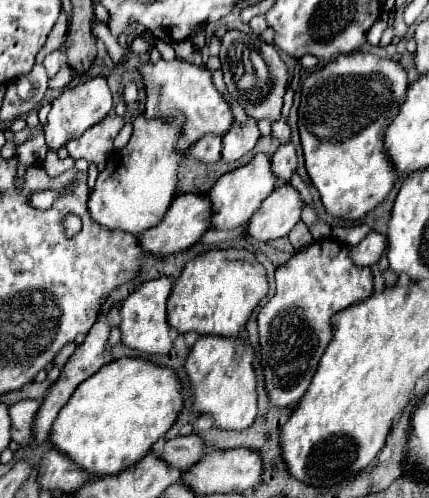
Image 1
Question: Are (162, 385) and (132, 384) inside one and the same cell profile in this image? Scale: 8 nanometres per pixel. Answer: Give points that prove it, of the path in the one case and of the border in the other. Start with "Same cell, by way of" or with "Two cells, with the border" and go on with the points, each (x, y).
Same cell, by way of (149, 385)

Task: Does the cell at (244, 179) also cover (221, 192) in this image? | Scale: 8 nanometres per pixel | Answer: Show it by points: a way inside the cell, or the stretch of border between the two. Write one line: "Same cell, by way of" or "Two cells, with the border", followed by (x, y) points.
Same cell, by way of (233, 188)

